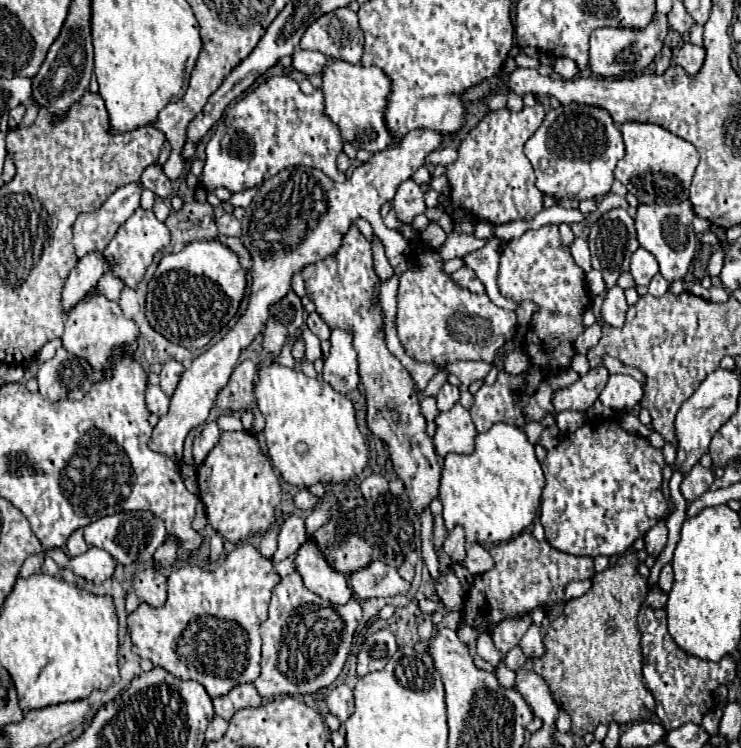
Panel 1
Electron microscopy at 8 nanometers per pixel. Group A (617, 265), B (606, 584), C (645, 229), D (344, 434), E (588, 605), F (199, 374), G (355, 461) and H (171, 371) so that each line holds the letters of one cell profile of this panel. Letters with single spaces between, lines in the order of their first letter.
A
B E
C
D G
F
H

